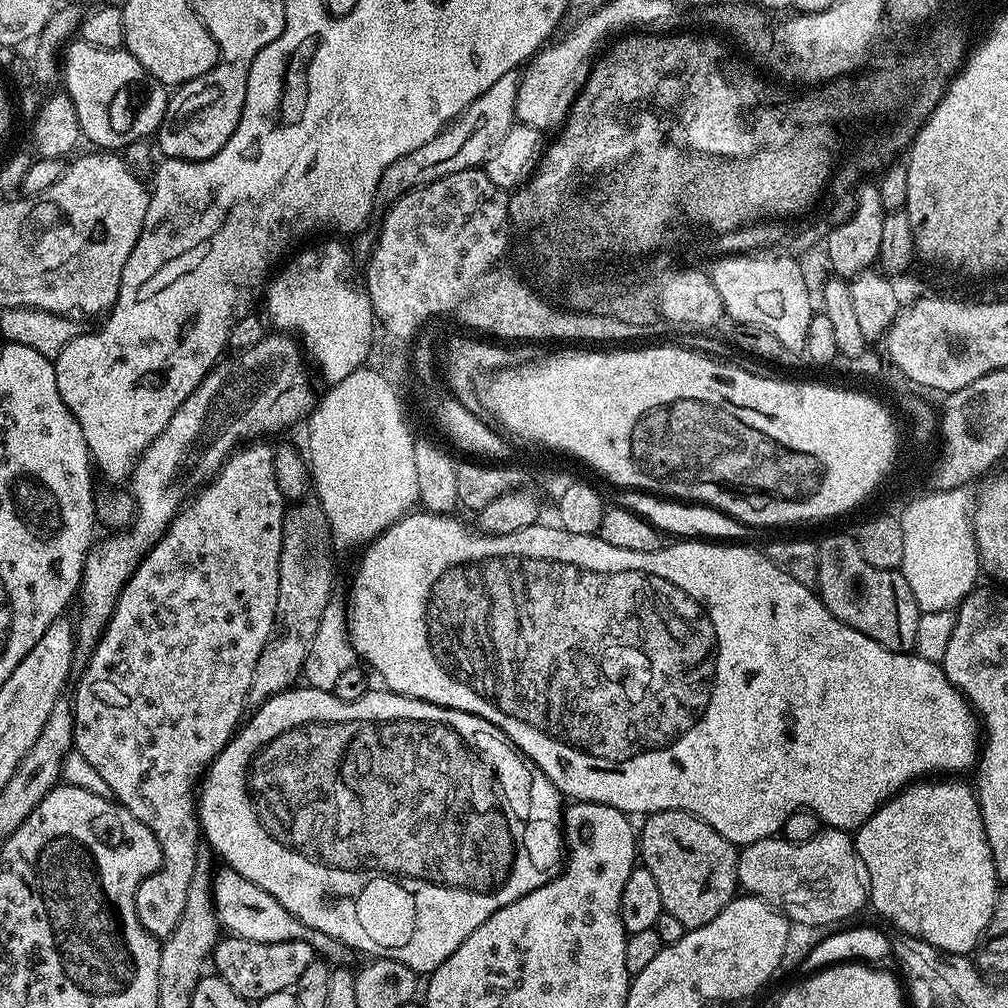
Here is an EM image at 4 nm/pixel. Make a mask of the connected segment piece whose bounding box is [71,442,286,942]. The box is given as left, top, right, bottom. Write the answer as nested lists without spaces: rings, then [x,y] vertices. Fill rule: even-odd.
[[[248,442],[237,447],[225,460],[224,465],[212,474],[211,480],[181,504],[179,512],[168,523],[168,529],[164,531],[160,541],[140,559],[139,566],[133,570],[132,577],[118,594],[118,602],[108,619],[104,633],[100,636],[100,641],[97,642],[91,656],[87,657],[85,664],[88,665],[85,666],[84,673],[76,684],[76,696],[71,697],[74,714],[72,743],[75,755],[80,755],[96,771],[97,778],[109,788],[107,791],[126,811],[134,814],[134,818],[138,818],[138,822],[142,822],[142,826],[146,826],[150,834],[154,834],[160,847],[160,858],[155,870],[147,873],[141,884],[139,881],[135,885],[132,897],[135,923],[160,942],[167,940],[170,934],[174,934],[174,926],[178,926],[178,918],[186,908],[186,894],[190,894],[190,882],[194,878],[196,863],[202,854],[198,800],[194,795],[198,781],[208,771],[208,765],[215,760],[218,753],[232,741],[236,729],[245,719],[250,682],[254,682],[254,666],[258,666],[258,658],[261,657],[266,642],[272,637],[272,627],[276,624],[286,501],[278,490],[278,482],[274,478],[273,445],[260,443],[264,442]]]

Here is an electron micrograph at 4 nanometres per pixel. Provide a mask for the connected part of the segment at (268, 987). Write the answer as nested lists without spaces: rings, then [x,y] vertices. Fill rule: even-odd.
[[[225,935],[217,940],[212,950],[210,964],[215,975],[220,976],[234,994],[246,1001],[255,1002],[270,998],[270,994],[287,992],[297,982],[302,970],[310,966],[314,953],[305,940],[286,942],[250,942],[241,936]]]

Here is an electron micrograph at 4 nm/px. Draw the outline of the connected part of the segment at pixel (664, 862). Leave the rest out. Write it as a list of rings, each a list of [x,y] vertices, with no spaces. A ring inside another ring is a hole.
[[[662,810],[643,817],[644,825],[638,828],[638,860],[654,874],[658,882],[658,894],[662,894],[665,912],[674,914],[685,930],[706,926],[706,922],[718,918],[722,910],[738,895],[738,848],[705,820],[682,810]]]

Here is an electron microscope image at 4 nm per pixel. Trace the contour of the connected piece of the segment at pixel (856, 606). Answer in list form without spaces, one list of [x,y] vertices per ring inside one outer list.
[[[855,535],[828,536],[818,545],[817,582],[814,588],[826,610],[830,610],[830,614],[846,626],[886,646],[886,650],[912,652],[918,638],[921,611],[902,573],[894,568],[870,566],[870,562],[862,558]]]

